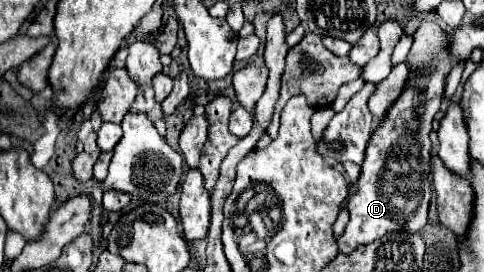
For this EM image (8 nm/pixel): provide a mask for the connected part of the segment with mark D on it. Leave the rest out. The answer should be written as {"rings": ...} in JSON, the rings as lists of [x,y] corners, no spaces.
{"rings":[[[423,21],[419,29],[413,35],[413,47],[409,51],[409,65],[415,69],[415,81],[411,81],[411,87],[403,91],[403,97],[395,101],[391,113],[387,113],[387,121],[379,125],[379,129],[371,135],[371,141],[365,151],[365,159],[361,163],[361,175],[355,183],[355,193],[347,201],[349,209],[349,223],[345,227],[343,237],[339,239],[339,247],[343,253],[351,253],[351,243],[355,245],[367,245],[375,239],[385,237],[387,233],[405,229],[409,233],[419,233],[427,223],[427,209],[431,199],[431,185],[429,185],[429,155],[431,155],[431,121],[435,113],[439,111],[441,99],[443,99],[443,87],[445,77],[451,71],[451,65],[447,65],[447,55],[443,53],[443,29],[435,21]]]}

